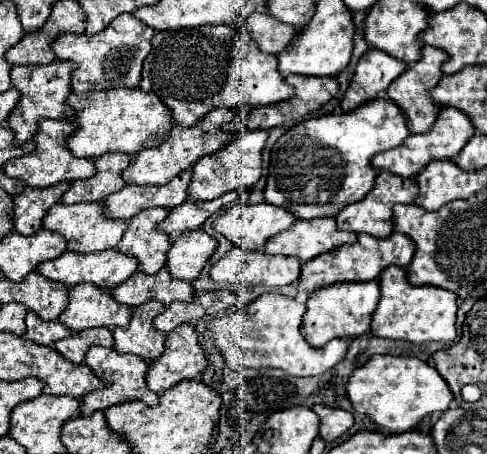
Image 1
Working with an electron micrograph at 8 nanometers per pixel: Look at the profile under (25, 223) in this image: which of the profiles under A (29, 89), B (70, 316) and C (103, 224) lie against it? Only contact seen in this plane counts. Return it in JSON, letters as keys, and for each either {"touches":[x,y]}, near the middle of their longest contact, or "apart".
{"A":"apart","B":"apart","C":{"touches":[48,211]}}

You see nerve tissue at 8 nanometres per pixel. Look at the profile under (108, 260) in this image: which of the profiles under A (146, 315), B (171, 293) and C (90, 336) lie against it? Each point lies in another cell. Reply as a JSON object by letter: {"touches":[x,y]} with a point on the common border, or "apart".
{"A":"apart","B":{"touches":[124,280]},"C":"apart"}

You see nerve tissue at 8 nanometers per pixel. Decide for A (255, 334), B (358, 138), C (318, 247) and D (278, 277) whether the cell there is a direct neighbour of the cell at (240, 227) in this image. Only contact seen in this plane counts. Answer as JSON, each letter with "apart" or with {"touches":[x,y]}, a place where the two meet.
{"A":"apart","B":{"touches":[282,209]},"C":{"touches":[277,233]},"D":{"touches":[241,248]}}

